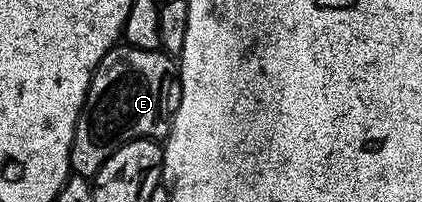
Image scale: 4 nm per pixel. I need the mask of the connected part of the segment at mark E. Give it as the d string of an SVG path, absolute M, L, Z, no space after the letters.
M123 42L105 54L102 64L95 67L83 109L79 111L77 126L71 147L71 171L77 177L93 178L99 173L100 166L106 162L114 149L126 144L128 140L165 138L171 132L171 123L181 102L181 82L176 61L162 50L150 52L133 48Z

